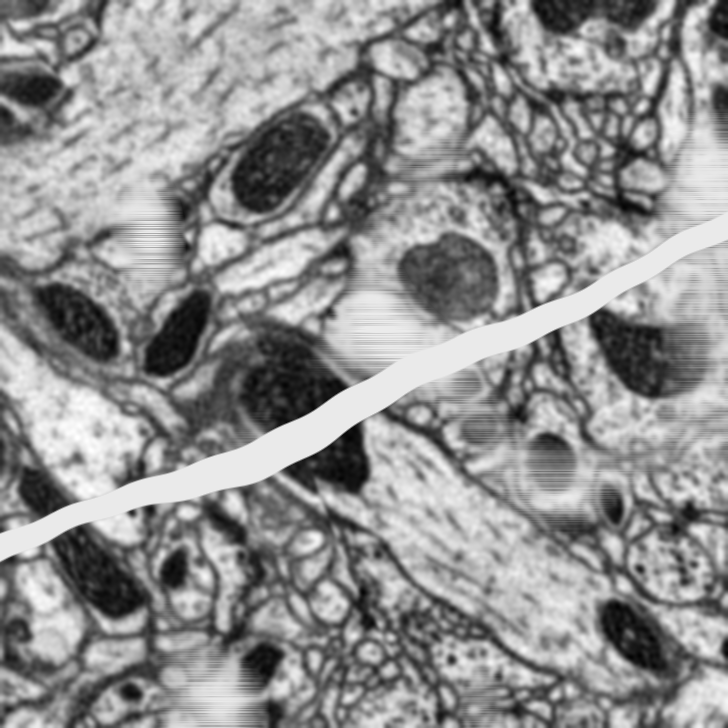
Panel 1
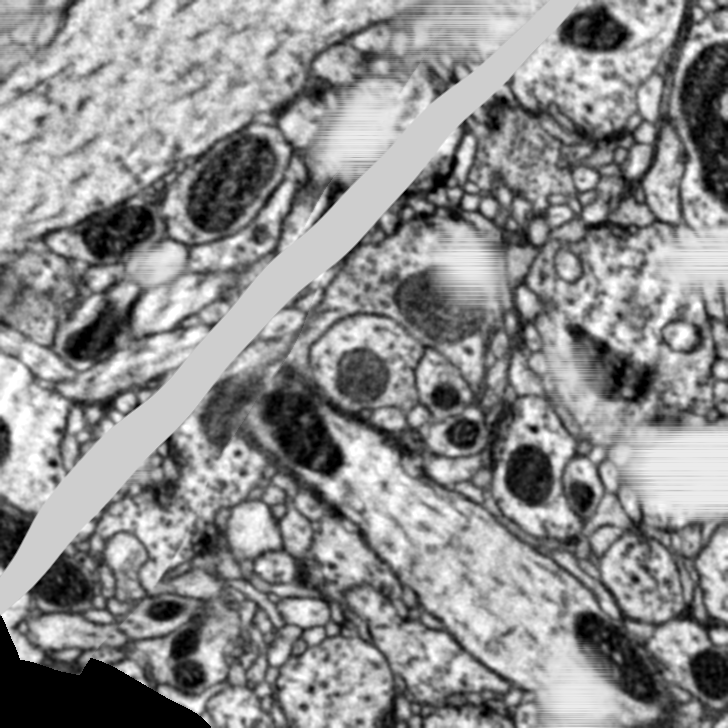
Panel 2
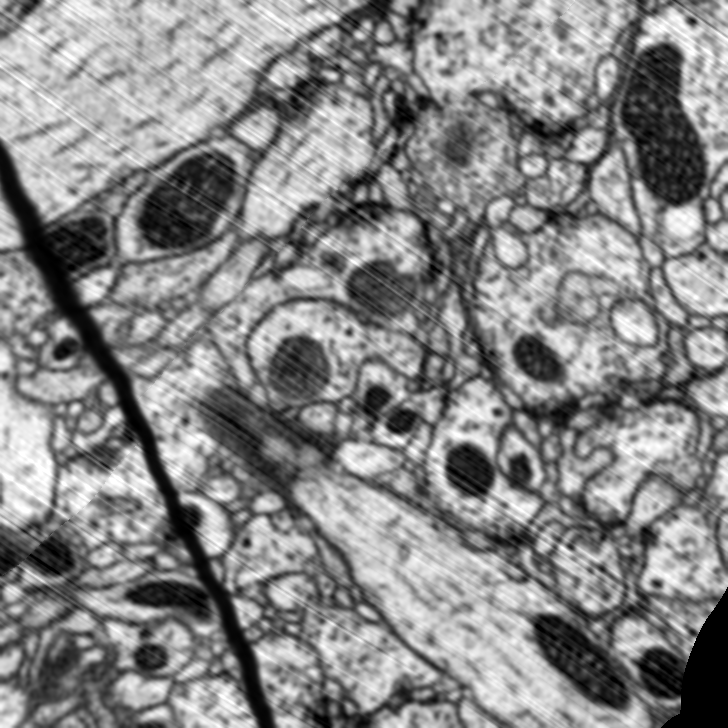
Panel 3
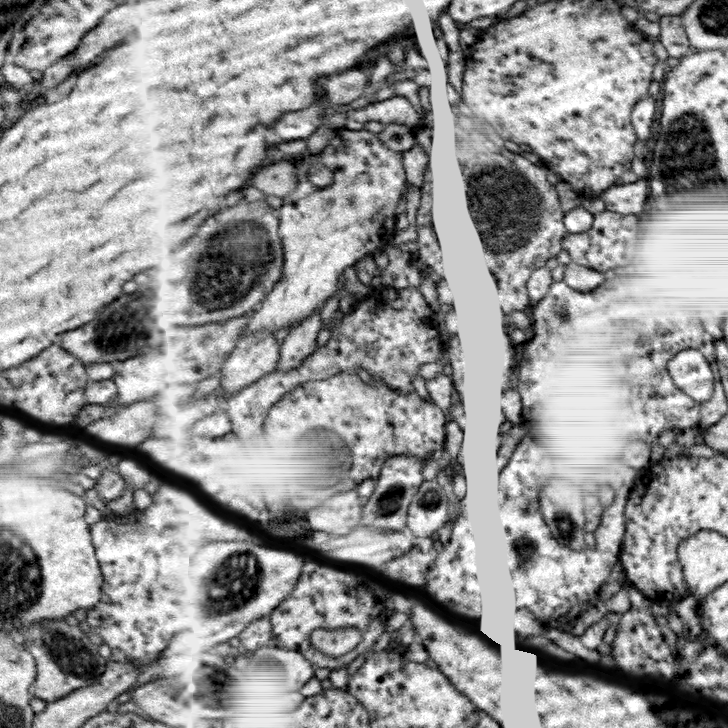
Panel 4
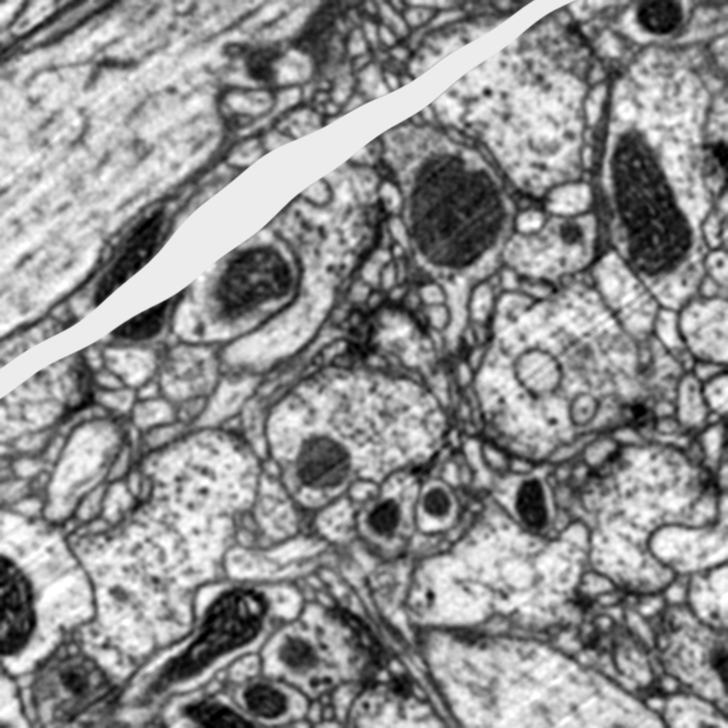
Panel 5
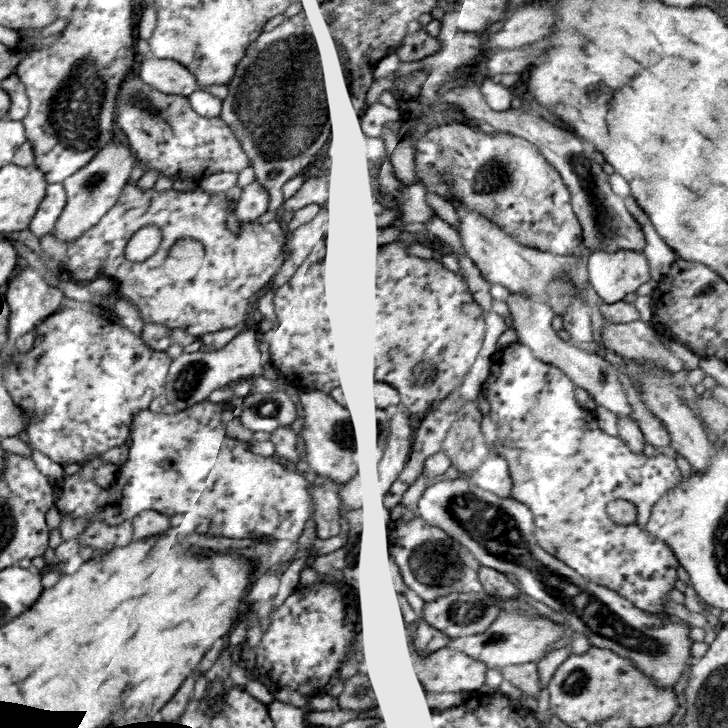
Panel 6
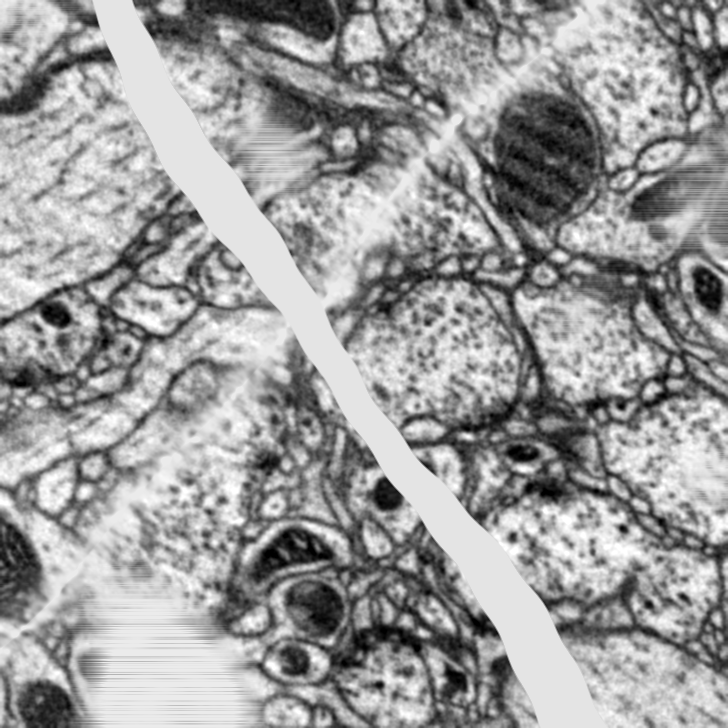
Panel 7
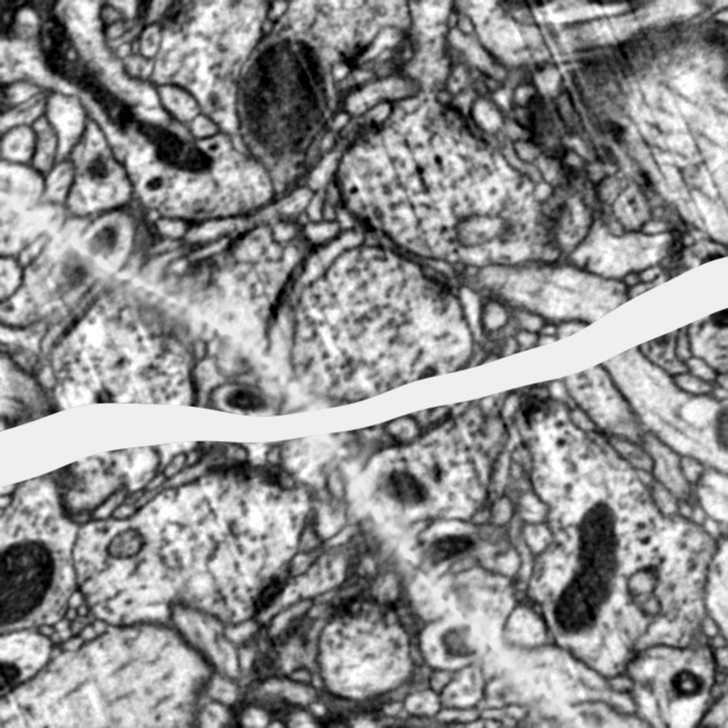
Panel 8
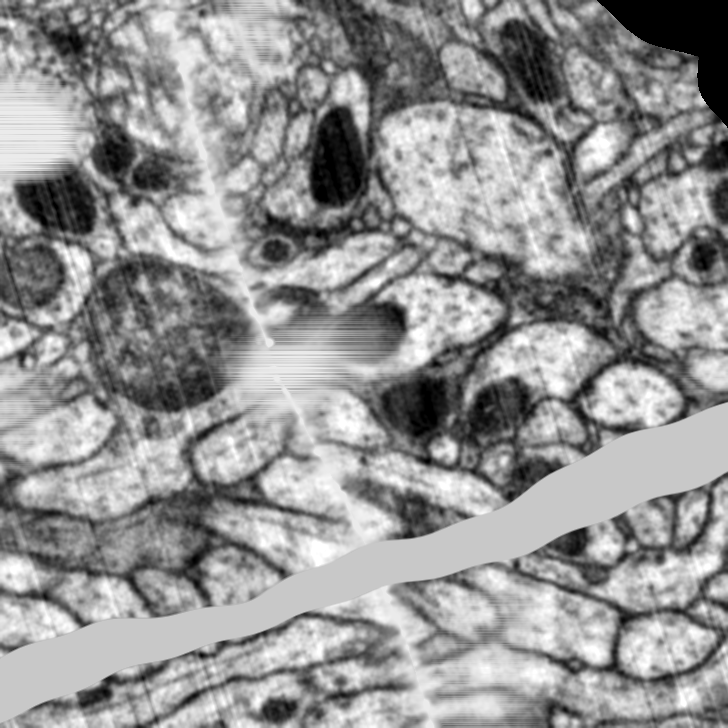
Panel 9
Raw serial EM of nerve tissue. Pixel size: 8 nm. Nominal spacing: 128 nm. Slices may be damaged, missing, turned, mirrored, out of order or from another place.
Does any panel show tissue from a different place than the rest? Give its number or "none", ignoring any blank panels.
9

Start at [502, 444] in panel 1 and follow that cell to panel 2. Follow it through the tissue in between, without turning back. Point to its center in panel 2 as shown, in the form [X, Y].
[448, 472]

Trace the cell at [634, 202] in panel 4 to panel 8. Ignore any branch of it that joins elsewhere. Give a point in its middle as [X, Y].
[178, 105]

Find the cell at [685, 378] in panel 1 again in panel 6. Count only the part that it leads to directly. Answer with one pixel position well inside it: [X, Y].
[201, 295]

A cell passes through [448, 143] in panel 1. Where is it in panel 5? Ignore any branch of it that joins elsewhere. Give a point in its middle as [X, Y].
[333, 240]

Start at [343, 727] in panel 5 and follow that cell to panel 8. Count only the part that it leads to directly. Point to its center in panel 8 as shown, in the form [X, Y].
[465, 687]

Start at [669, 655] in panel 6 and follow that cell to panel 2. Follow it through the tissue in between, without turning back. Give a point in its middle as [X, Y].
[252, 532]

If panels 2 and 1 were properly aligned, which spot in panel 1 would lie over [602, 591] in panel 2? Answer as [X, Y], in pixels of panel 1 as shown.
[633, 584]

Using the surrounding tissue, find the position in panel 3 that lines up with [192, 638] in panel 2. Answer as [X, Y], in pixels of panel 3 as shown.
[164, 619]

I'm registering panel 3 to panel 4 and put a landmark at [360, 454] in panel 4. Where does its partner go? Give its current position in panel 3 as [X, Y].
[337, 372]

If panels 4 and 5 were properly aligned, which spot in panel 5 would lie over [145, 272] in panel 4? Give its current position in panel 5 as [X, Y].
[122, 236]

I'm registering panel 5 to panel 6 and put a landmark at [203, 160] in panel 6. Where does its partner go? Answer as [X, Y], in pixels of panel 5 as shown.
[526, 274]

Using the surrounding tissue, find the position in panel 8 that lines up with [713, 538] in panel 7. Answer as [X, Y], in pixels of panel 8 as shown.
[83, 513]

